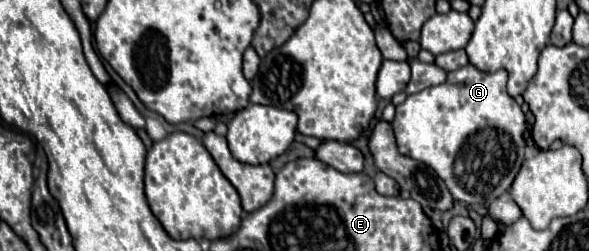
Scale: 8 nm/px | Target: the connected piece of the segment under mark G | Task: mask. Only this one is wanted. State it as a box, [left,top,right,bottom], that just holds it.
[392,64,526,204]

